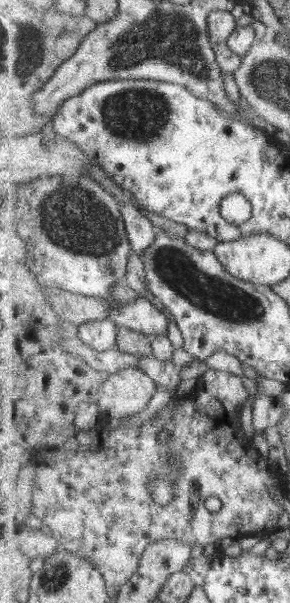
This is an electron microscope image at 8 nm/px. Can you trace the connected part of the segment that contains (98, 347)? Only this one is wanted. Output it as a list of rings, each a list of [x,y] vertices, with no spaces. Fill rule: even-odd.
[[[113,319],[93,320],[79,326],[83,342],[99,353],[115,349],[117,323]]]

